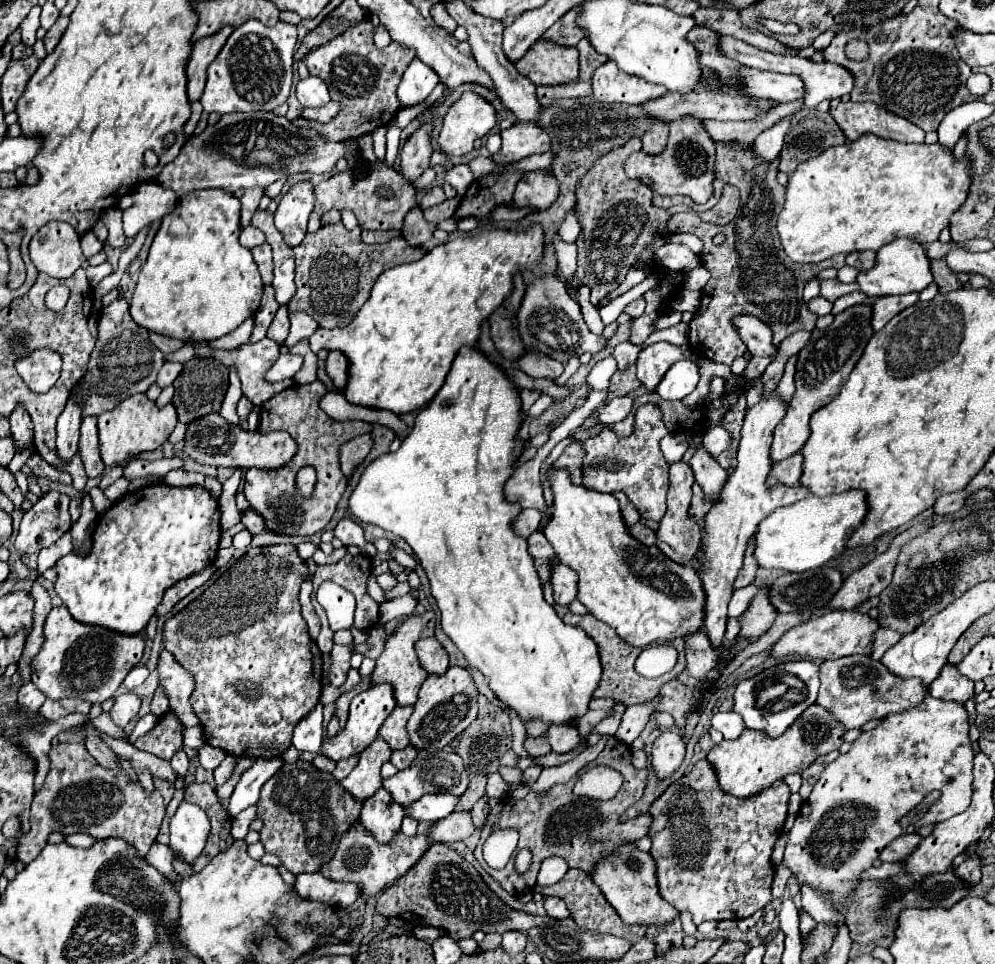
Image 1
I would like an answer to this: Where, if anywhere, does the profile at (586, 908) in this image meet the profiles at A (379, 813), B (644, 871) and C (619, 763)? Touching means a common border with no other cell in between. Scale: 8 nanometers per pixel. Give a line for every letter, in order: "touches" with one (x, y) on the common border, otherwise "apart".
A: apart
B: touches (613, 906)
C: touches (580, 869)

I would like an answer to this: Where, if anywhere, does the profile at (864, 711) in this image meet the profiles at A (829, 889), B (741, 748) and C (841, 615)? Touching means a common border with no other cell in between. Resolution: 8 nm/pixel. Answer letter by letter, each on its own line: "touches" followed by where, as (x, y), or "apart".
A: touches (906, 709)
B: touches (832, 714)
C: touches (845, 656)

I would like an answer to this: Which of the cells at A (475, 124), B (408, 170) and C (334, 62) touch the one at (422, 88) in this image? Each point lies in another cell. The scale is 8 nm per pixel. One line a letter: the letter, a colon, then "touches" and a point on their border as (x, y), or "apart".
A: apart
B: apart
C: touches (400, 81)

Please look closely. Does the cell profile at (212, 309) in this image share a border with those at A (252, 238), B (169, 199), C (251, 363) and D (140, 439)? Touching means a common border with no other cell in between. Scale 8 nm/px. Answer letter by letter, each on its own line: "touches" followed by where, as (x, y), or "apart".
A: touches (241, 243)
B: touches (171, 210)
C: touches (199, 339)
D: apart

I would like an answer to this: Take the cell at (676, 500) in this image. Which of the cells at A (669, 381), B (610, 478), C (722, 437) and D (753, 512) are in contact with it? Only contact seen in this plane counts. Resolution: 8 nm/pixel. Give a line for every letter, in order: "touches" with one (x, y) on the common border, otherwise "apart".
A: apart
B: touches (666, 493)
C: apart
D: touches (700, 537)

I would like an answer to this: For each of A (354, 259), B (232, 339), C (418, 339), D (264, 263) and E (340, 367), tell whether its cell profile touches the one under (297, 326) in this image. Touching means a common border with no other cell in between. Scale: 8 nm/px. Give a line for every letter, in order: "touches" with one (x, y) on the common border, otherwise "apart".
A: touches (308, 314)
B: apart
C: touches (313, 333)
D: apart
E: apart

